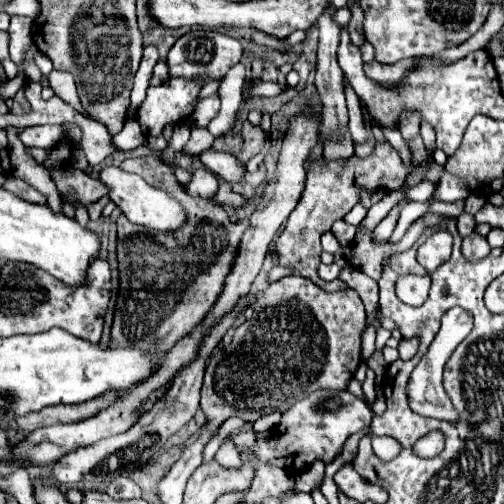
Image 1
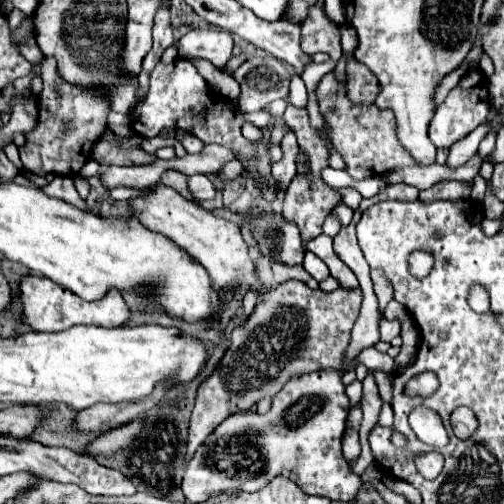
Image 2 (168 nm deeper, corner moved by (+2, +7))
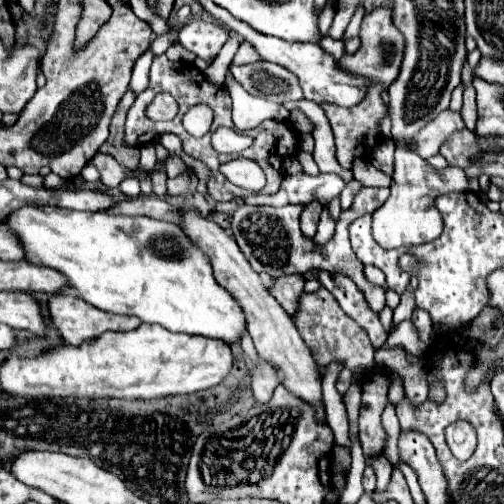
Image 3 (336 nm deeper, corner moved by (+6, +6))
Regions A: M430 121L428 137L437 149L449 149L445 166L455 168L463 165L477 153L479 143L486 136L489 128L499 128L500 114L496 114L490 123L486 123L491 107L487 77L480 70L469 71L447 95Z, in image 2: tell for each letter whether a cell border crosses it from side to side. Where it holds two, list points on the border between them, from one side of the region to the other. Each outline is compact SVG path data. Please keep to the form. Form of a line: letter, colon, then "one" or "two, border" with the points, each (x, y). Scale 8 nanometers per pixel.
A: two, border (485, 122), (482, 122), (458, 140), (449, 150)

